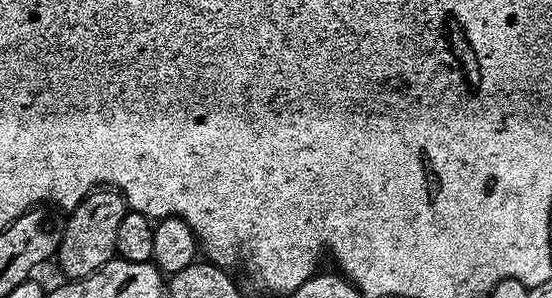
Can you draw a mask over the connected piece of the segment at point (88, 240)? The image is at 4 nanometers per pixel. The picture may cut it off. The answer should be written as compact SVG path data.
M100 188L84 196L81 204L77 204L75 209L66 215L63 223L57 263L59 262L60 268L63 269L64 279L74 280L89 276L116 257L117 227L121 225L121 220L125 220L127 213L127 202L117 190Z

